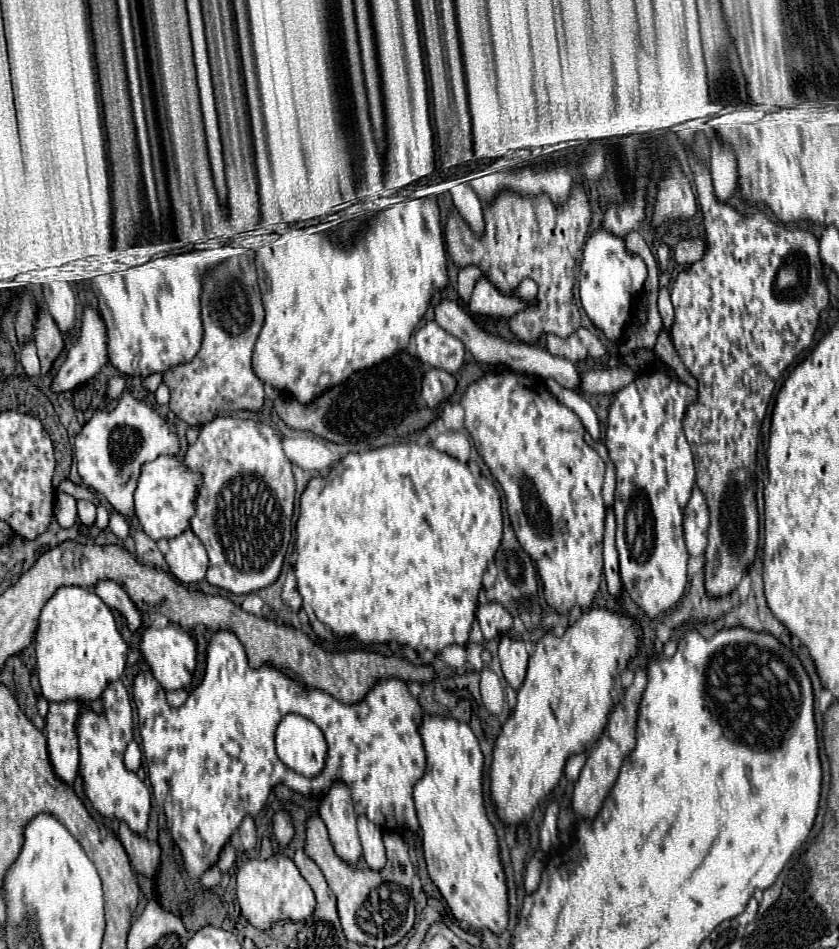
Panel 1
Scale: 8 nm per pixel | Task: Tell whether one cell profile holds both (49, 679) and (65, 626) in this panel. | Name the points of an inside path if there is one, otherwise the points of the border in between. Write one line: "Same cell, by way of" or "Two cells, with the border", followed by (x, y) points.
Same cell, by way of (60, 653)

